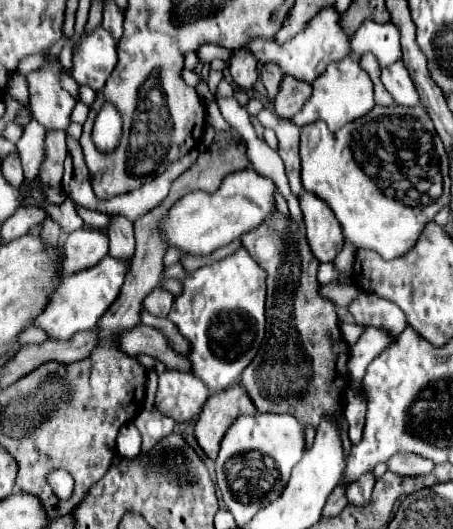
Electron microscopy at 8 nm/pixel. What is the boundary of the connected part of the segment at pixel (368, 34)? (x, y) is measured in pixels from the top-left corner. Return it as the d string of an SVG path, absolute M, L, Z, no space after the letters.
M369 19L353 33L351 51L357 57L365 53L373 53L379 59L381 67L387 67L395 63L401 55L399 29L391 23L377 23Z

